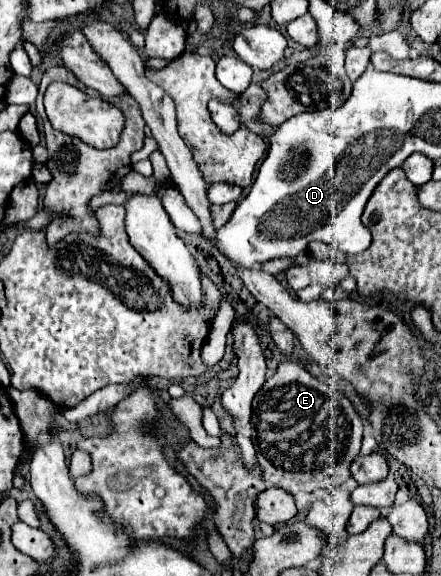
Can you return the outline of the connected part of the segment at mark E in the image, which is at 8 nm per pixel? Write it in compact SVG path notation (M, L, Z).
M286 360L278 366L276 374L264 382L252 402L252 442L262 466L262 476L268 486L278 486L296 492L314 492L318 488L334 488L350 478L350 464L360 454L362 418L356 414L352 402L336 388L322 384L300 362Z

